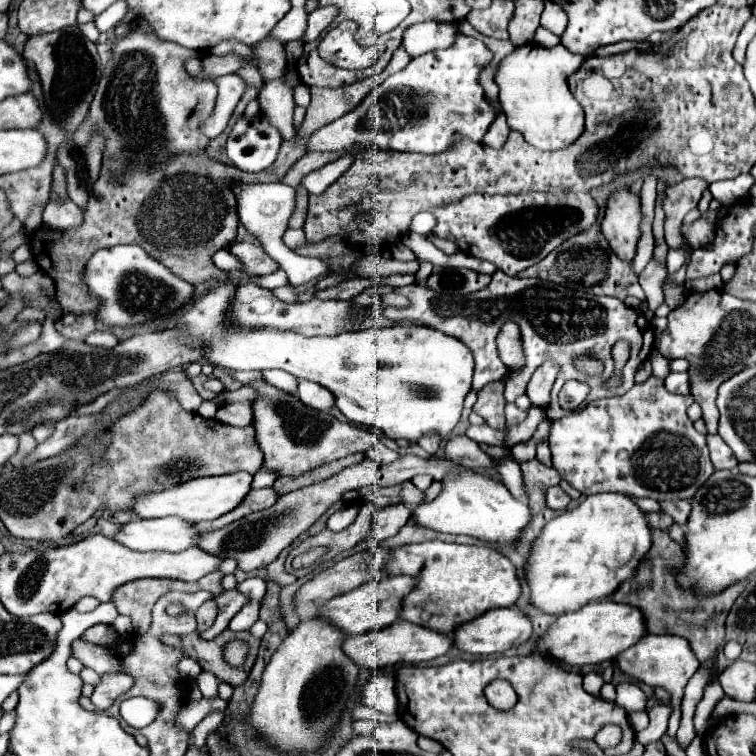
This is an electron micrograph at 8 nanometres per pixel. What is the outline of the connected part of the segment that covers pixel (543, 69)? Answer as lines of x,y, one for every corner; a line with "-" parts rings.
536,44
518,46
512,54
502,58
494,74
508,126
540,150
566,148
584,132
584,110
568,86
568,76
580,68
584,58
568,50
558,52
558,48
562,46
550,50

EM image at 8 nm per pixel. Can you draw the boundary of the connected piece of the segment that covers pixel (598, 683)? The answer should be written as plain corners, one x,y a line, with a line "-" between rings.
590,672
583,677
583,688
590,694
599,696
604,684
602,676
597,672

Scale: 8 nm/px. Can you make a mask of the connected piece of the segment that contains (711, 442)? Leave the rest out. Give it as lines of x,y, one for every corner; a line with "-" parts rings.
706,434
706,442
708,442
708,450
710,450
710,458
714,468
736,468
738,460
734,458
732,450
724,444
724,440
718,434

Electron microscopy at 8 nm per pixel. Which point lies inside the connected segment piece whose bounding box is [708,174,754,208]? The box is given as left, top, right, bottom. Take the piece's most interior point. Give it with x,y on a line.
727,192

